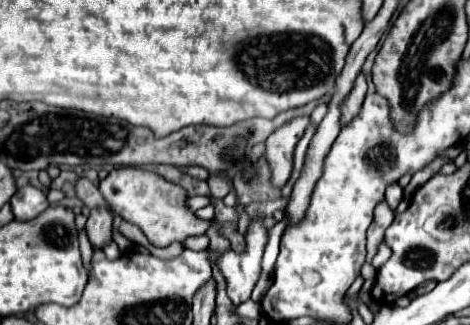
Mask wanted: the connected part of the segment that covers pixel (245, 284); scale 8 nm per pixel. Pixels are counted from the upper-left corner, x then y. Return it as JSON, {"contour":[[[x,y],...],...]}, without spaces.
{"contour":[[[255,215],[249,221],[243,253],[227,249],[217,259],[217,267],[227,283],[227,295],[233,301],[233,305],[241,305],[243,301],[251,299],[251,291],[261,273],[261,257],[269,237],[263,219],[265,215]]]}

